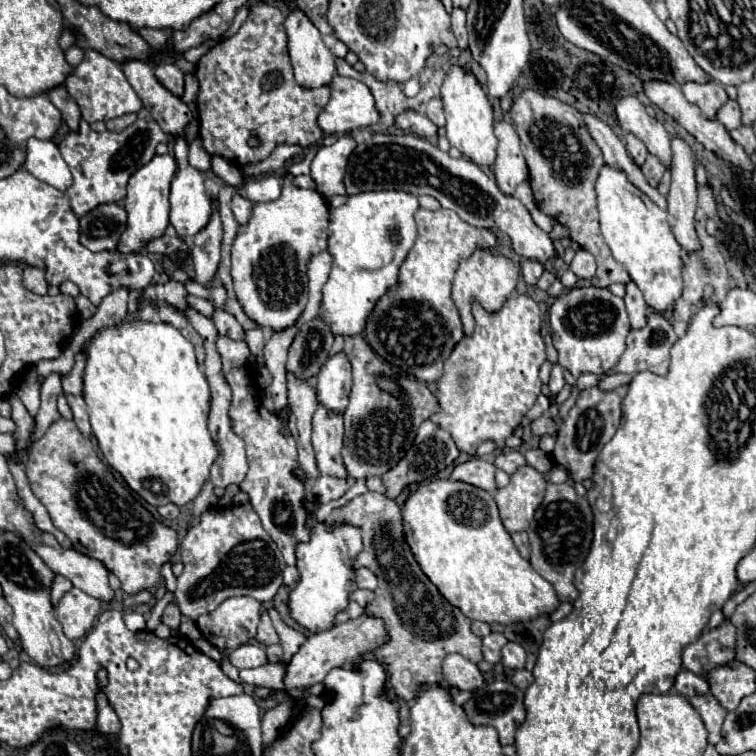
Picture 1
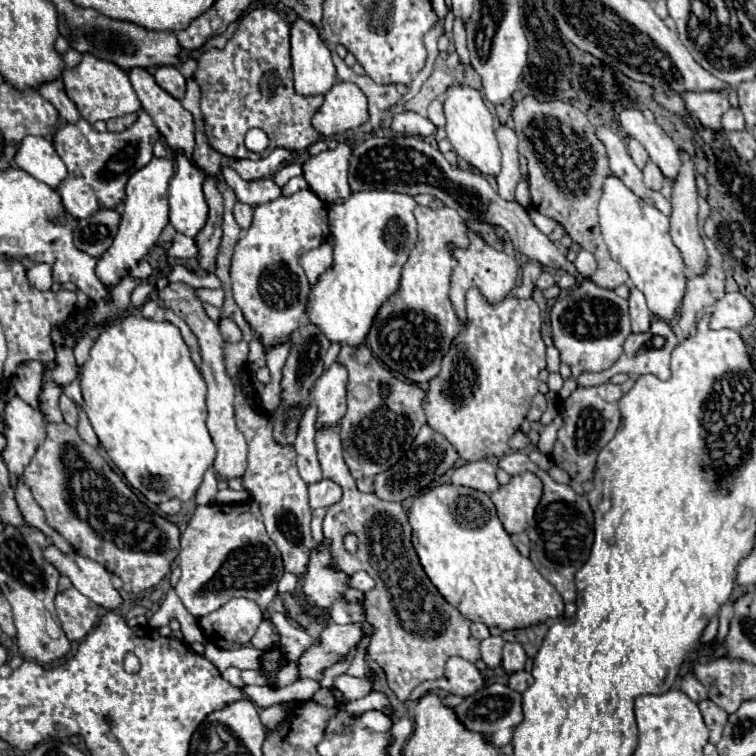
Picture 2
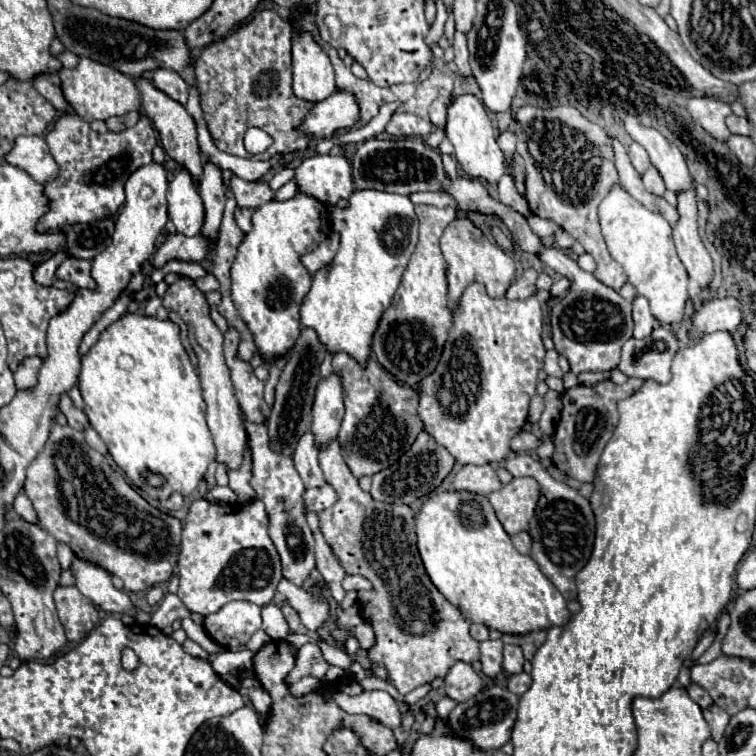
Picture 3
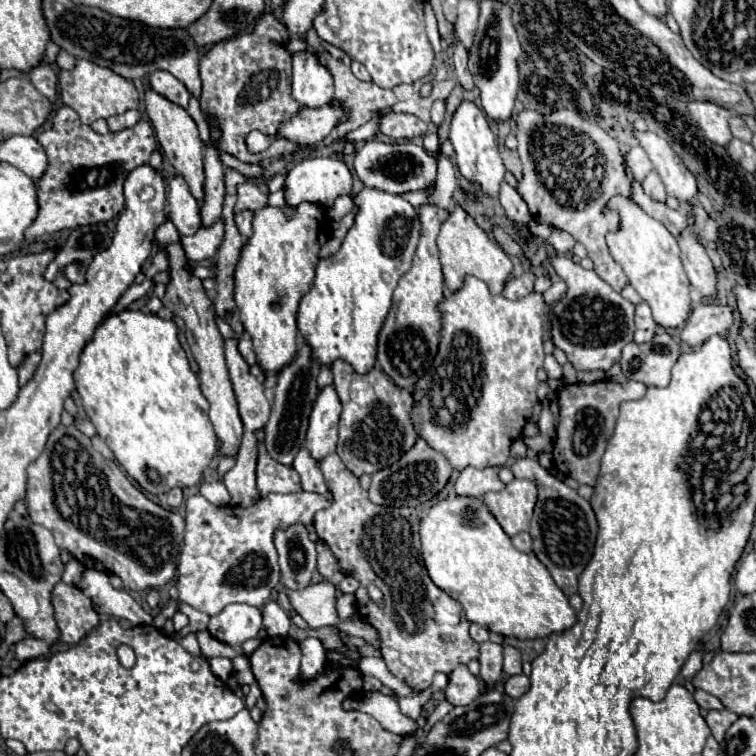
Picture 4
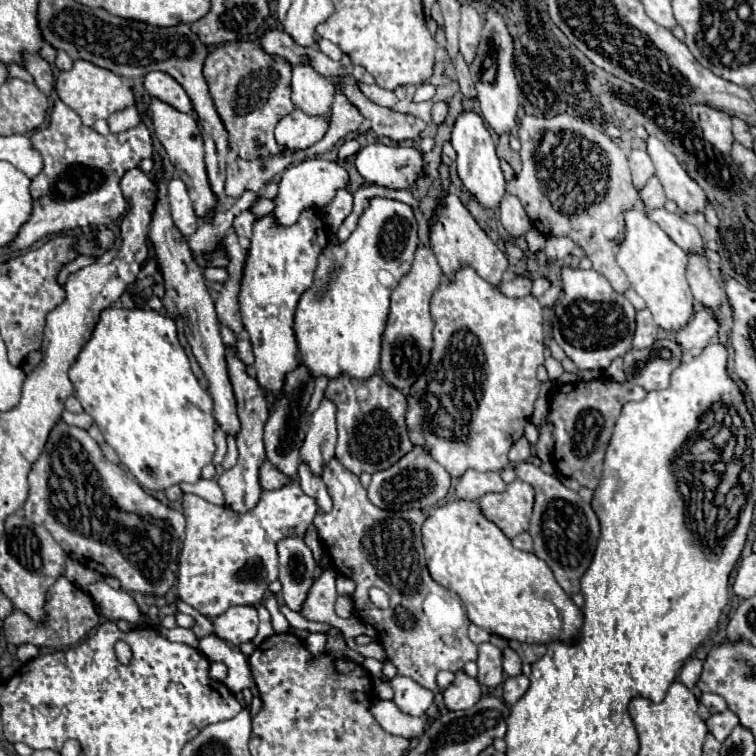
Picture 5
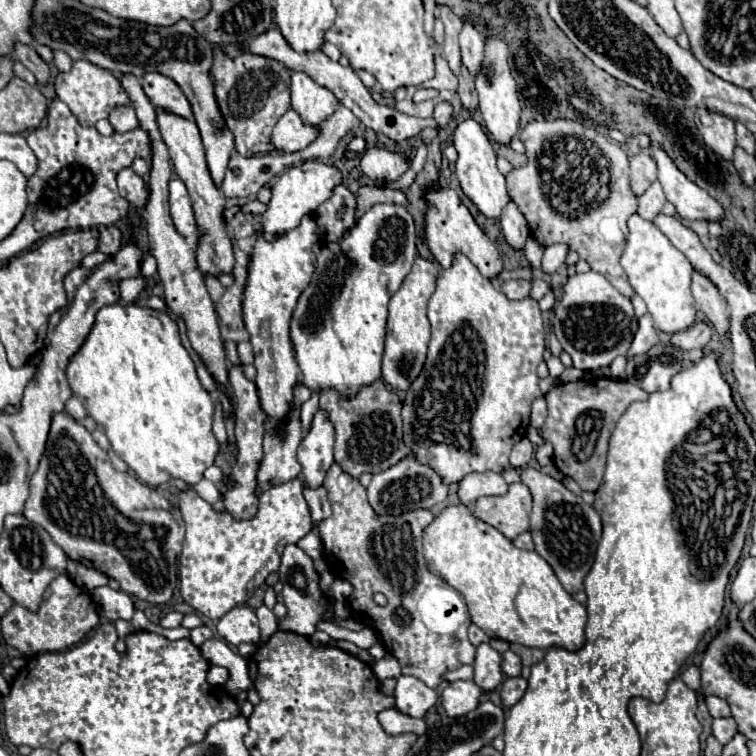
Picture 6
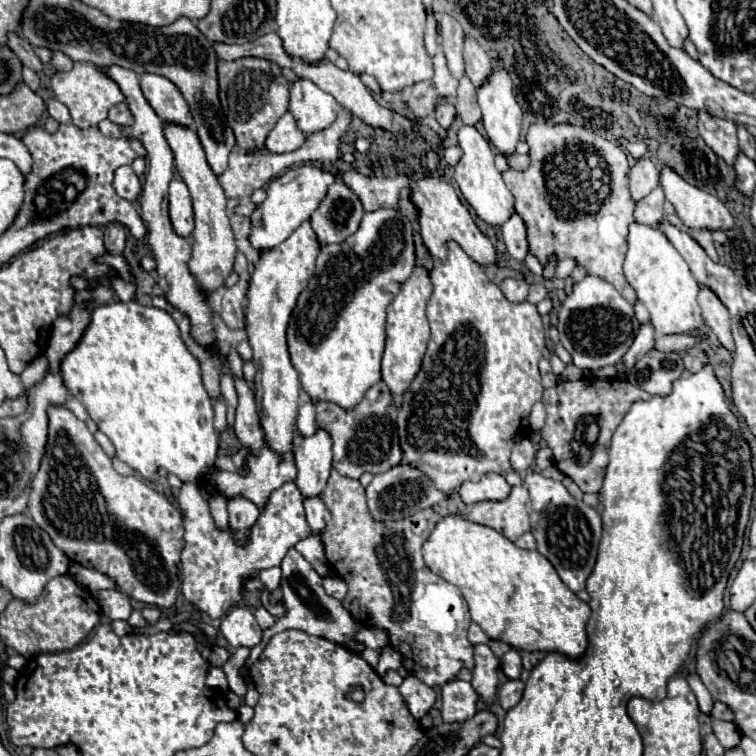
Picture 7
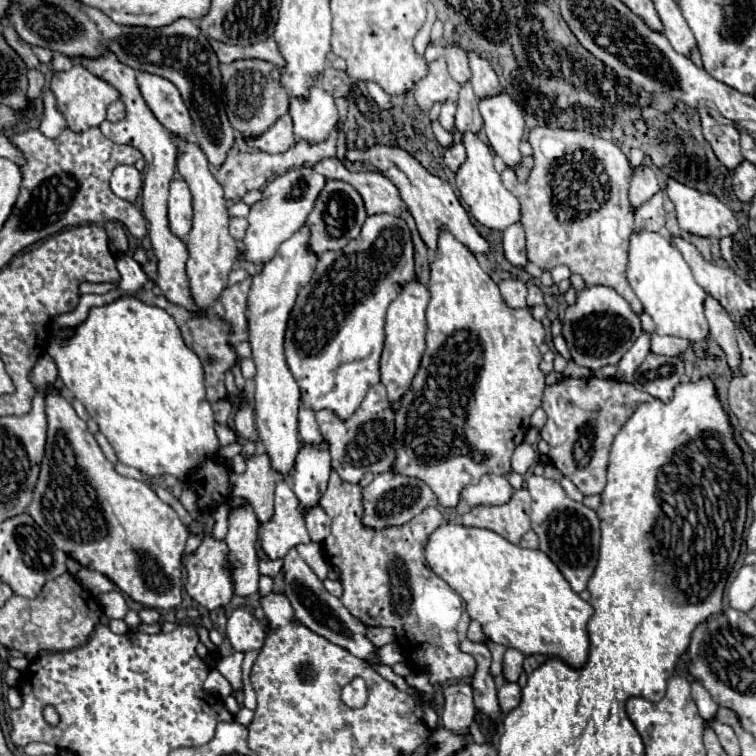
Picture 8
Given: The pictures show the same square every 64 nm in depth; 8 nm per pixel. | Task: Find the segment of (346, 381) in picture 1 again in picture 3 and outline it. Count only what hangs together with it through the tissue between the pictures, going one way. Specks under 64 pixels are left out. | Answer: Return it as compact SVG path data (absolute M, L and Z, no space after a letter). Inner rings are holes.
M332 372L316 386L312 408L312 432L316 444L326 444L338 436L340 420L344 418L344 388L340 388L340 376Z

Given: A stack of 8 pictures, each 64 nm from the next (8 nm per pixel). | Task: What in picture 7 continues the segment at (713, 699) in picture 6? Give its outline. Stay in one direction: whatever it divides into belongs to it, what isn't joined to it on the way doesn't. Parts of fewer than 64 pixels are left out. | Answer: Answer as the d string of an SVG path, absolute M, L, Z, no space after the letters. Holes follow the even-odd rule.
M714 702L714 706L712 706L712 712L710 712L710 716L714 716L714 718L718 718L718 720L732 720L734 718L734 714L732 714L732 710L726 706L726 704L722 704L722 702Z

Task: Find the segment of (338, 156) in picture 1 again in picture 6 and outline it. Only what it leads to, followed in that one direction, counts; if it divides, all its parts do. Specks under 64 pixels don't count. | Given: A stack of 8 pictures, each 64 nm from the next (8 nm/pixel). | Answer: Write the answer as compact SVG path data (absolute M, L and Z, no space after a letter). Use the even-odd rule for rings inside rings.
M308 160L302 166L288 168L272 186L272 200L268 202L268 210L262 214L260 228L264 236L280 236L296 228L302 216L312 214L320 204L324 204L324 200L328 200L328 196L332 196L332 190L340 184L342 184L342 172L320 160Z

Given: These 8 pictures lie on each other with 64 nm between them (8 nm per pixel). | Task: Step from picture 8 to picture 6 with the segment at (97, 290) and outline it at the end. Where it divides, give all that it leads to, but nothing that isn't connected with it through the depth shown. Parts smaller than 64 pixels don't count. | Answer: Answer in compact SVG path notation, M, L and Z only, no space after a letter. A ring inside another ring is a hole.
M128 278L120 284L120 290L122 290L122 300L126 302L134 302L138 298L138 294L144 290L146 282L144 278Z

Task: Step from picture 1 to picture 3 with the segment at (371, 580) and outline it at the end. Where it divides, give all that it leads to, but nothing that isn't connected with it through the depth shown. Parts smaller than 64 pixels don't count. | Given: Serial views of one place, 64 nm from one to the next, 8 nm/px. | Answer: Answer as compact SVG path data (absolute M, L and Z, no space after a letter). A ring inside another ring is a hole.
M346 576L344 582L342 582L342 586L344 586L344 590L356 590L356 592L372 588L370 580L364 578L364 576Z

